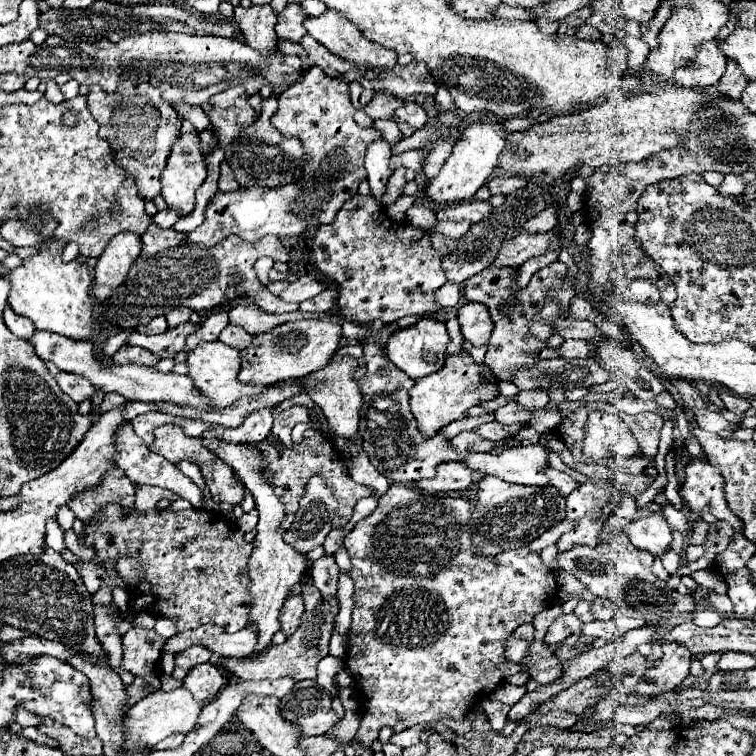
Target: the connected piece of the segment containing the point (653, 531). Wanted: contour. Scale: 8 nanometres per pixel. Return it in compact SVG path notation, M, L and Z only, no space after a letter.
M659 512L633 520L625 526L625 532L637 550L649 552L655 558L661 558L671 546L672 530Z

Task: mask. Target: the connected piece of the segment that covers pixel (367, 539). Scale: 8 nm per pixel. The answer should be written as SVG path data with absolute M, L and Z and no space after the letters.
M391 484L389 490L379 498L379 504L375 512L355 524L355 528L345 536L343 546L349 552L351 558L351 580L355 584L355 608L353 608L353 620L349 628L349 650L345 656L345 664L349 674L355 680L357 686L357 702L361 708L361 726L355 736L363 748L371 748L371 744L377 740L381 726L391 726L395 732L403 732L411 726L417 724L427 724L441 720L445 716L451 718L463 718L465 712L469 712L475 704L479 704L483 698L487 698L493 688L505 680L507 676L516 674L522 670L522 665L513 662L507 662L503 658L505 652L505 640L519 628L521 624L533 622L533 618L545 610L547 606L553 605L553 598L556 600L557 580L555 572L547 568L537 552L529 550L529 546L511 546L511 550L499 550L495 558L487 558L481 554L481 546L477 546L477 534L473 534L473 514L477 510L477 500L471 498L453 498L453 496L439 496L439 494L423 494L415 486L405 486L405 484Z

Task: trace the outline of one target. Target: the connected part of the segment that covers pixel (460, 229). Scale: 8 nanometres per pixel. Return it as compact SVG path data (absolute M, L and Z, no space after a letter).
M435 222L433 232L443 232L449 238L451 248L455 248L455 240L465 234L465 230L471 226L471 222Z

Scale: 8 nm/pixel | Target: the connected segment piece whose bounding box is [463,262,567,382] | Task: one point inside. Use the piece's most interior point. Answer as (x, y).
(511, 347)

